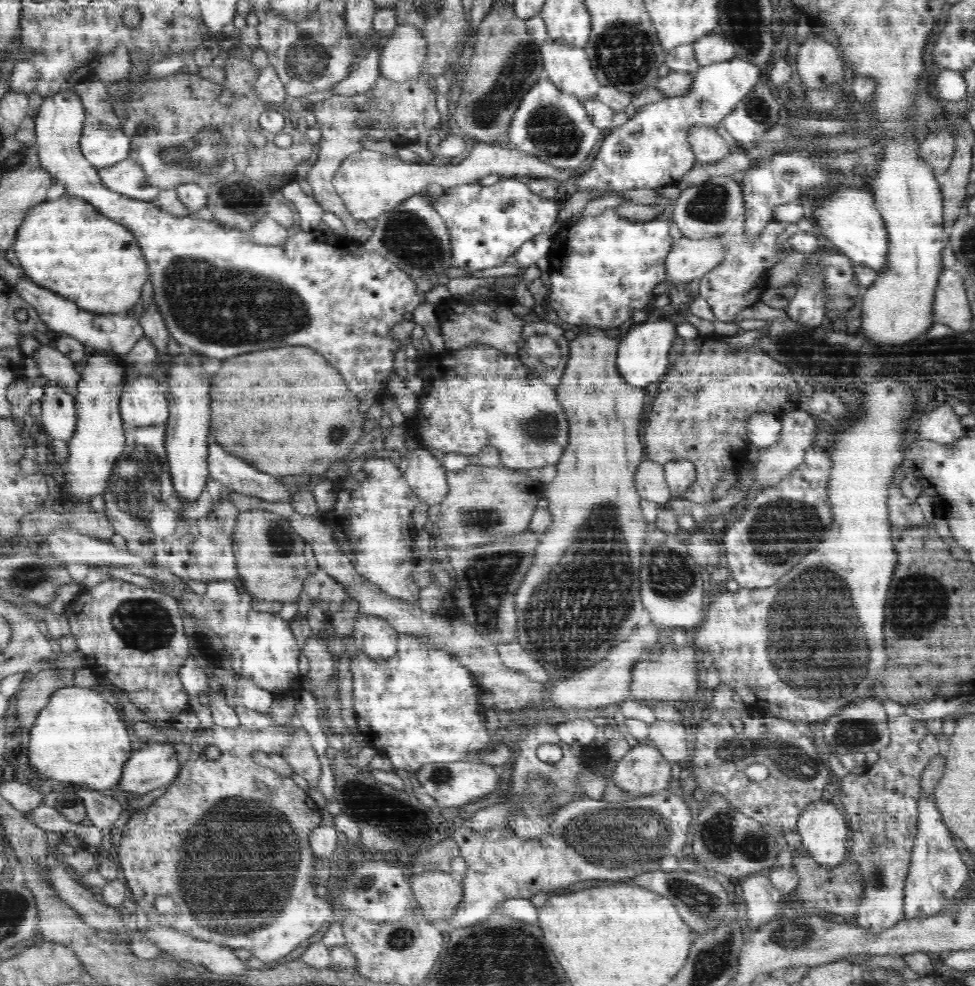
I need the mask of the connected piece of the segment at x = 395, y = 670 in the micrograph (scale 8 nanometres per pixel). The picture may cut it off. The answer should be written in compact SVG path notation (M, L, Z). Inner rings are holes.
M399 634L398 652L386 662L366 662L363 657L353 655L350 659L353 674L352 702L356 713L357 727L368 747L388 756L396 769L417 771L424 765L449 764L471 758L474 753L489 748L492 740L486 731L486 710L476 700L478 686L466 668L458 664L458 658L430 650L426 644L409 634Z

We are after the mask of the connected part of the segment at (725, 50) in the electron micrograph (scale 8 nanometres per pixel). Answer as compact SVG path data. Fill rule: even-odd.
M717 31L699 38L692 45L699 66L708 66L735 57L734 45L722 38Z

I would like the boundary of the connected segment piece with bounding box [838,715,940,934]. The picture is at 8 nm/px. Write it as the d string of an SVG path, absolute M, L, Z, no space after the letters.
M904 715L889 718L887 723L891 739L879 750L878 760L868 766L864 773L848 773L838 787L840 802L853 838L853 858L858 861L858 868L864 879L864 894L854 923L874 934L888 930L904 916L904 885L909 873L914 838L918 834L918 800L921 794L919 784L924 768L940 755L940 737L929 732L930 721L918 721Z

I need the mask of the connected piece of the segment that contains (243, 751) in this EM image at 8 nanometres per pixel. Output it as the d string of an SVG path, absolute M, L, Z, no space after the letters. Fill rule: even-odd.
M294 723L284 724L272 724L270 727L266 727L262 730L252 731L243 727L242 725L236 728L226 728L222 726L213 725L208 729L201 729L197 732L196 736L191 740L191 751L189 759L184 763L184 766L179 770L178 776L173 780L172 784L168 787L167 791L161 796L156 798L152 804L147 806L147 809L142 810L139 813L134 813L129 818L123 833L121 841L118 847L118 862L120 861L121 868L126 878L126 884L131 889L134 900L137 906L140 906L147 914L147 918L155 925L162 923L168 923L171 918L170 924L175 929L180 929L191 937L200 937L203 930L208 930L208 942L214 942L214 944L220 946L228 946L234 948L245 948L252 952L254 958L258 960L264 960L264 962L272 962L272 960L278 960L280 956L286 956L290 951L294 950L300 942L304 942L306 938L310 938L312 934L318 932L322 924L326 922L334 923L338 922L341 917L339 909L336 909L334 902L330 899L330 895L318 897L314 894L314 887L312 885L312 872L314 862L316 861L316 855L312 851L311 844L309 843L309 832L320 826L322 822L322 815L320 815L321 808L309 797L304 790L292 780L291 777L282 776L271 768L266 768L256 764L252 760L252 754L254 752L265 752L282 754L285 752L285 748L289 746L289 732L295 729ZM206 746L216 746L220 750L220 758L217 760L211 760L204 755L204 748ZM158 896L170 896L176 901L176 909L174 909L169 916L161 914L154 904L156 904L156 898Z

